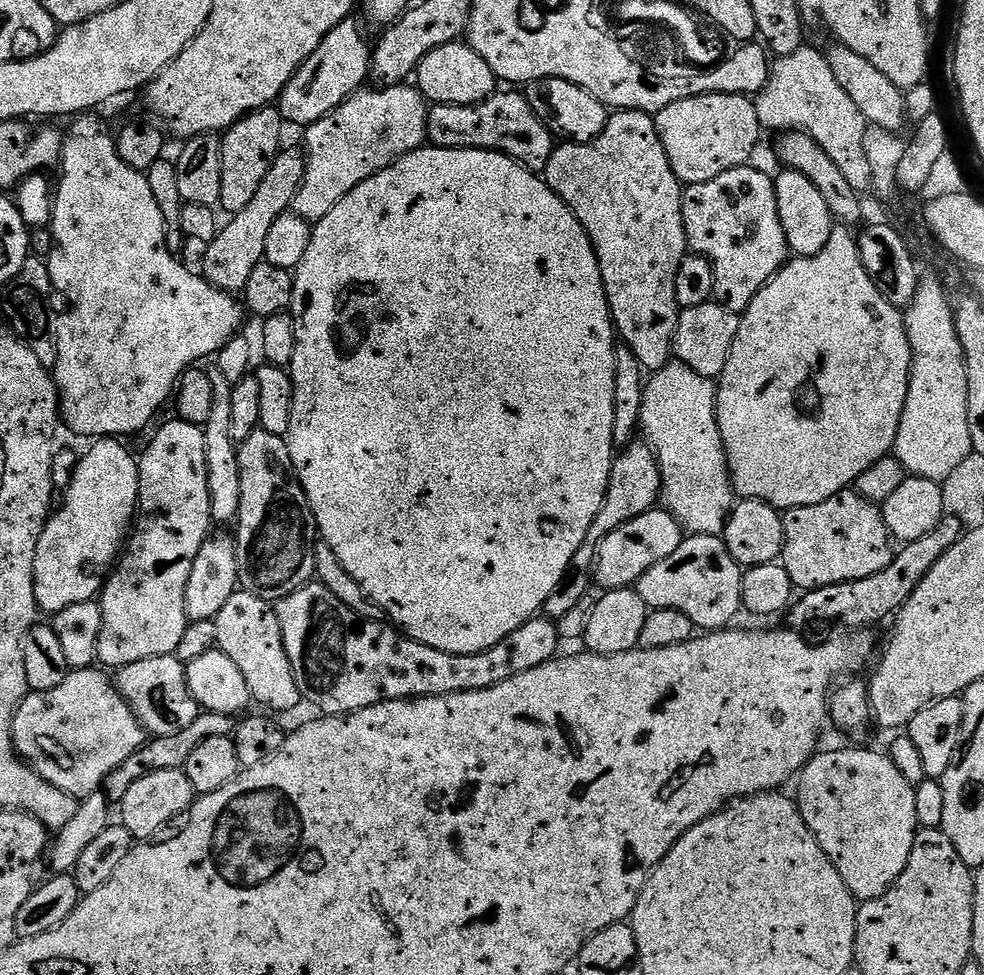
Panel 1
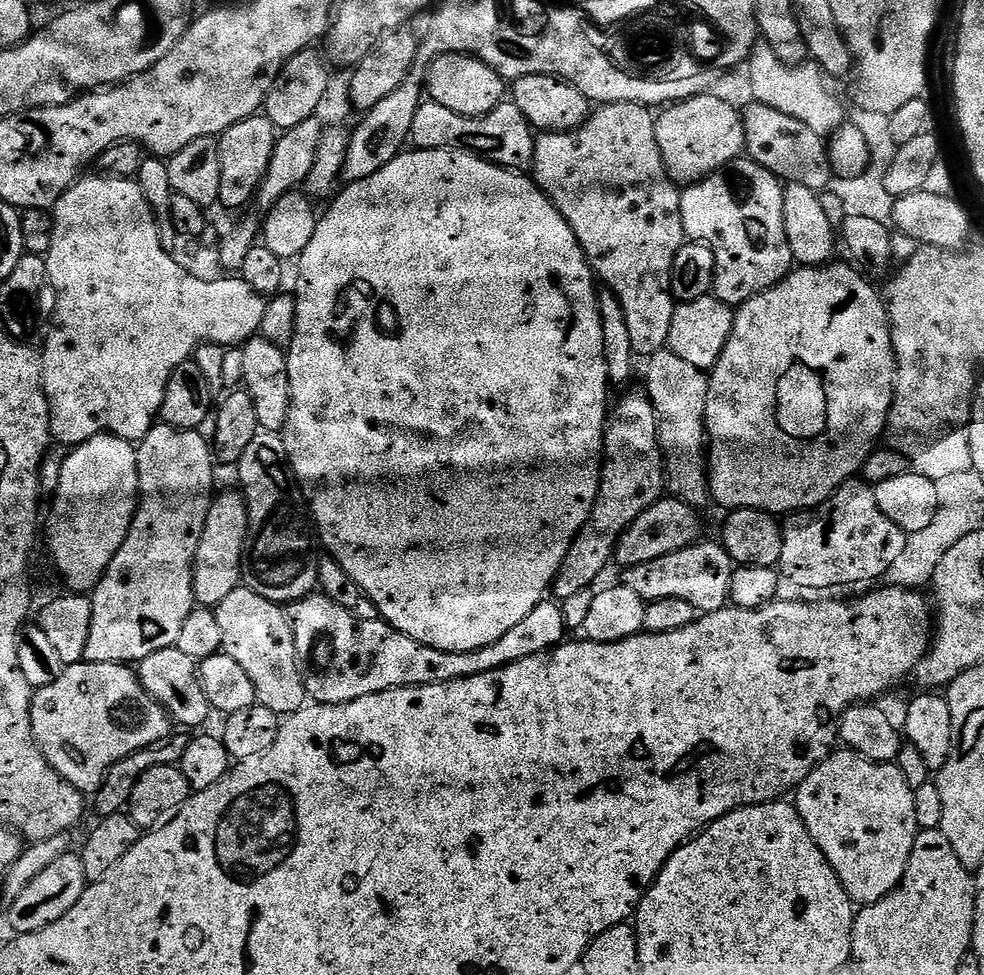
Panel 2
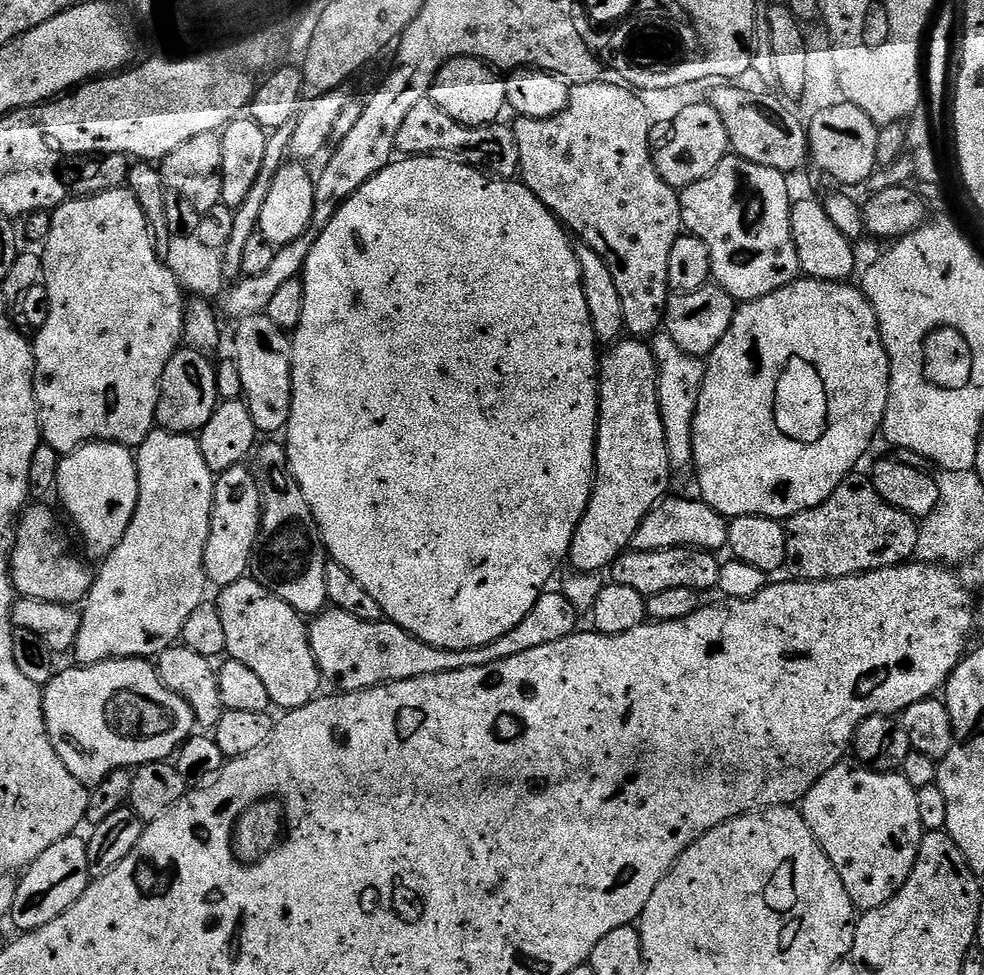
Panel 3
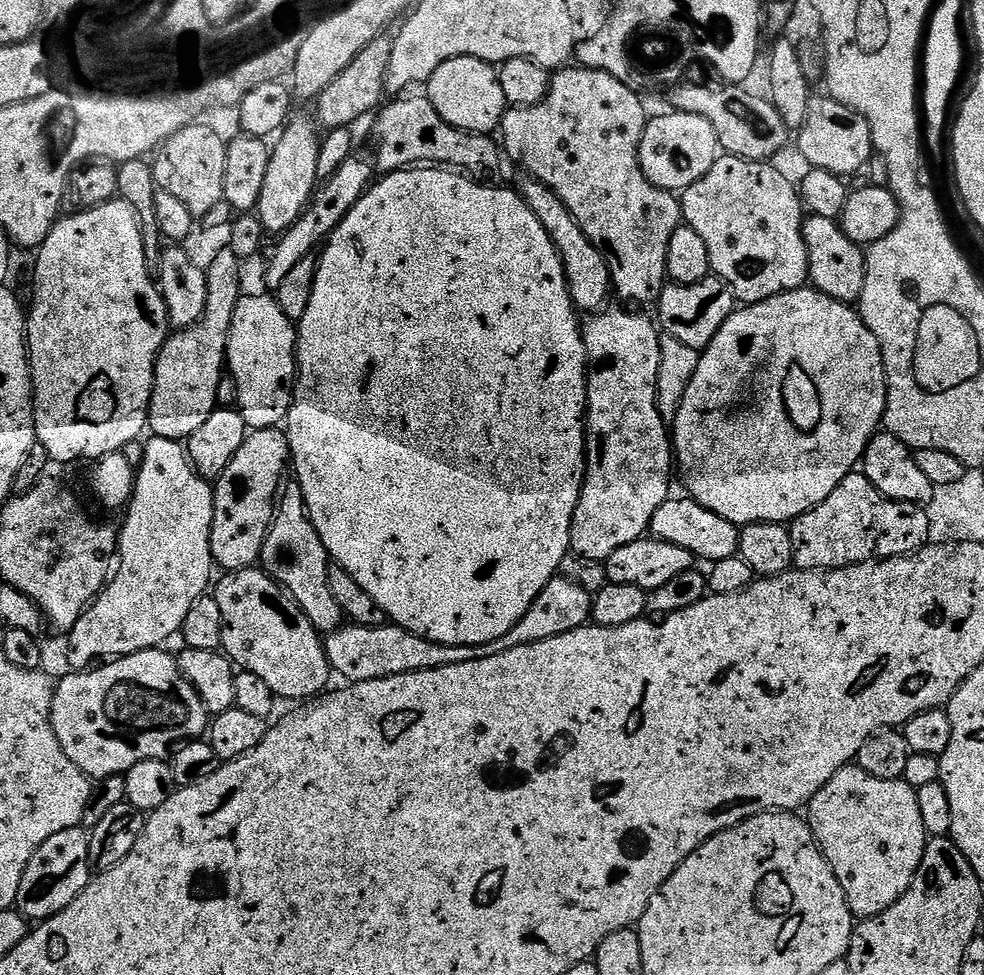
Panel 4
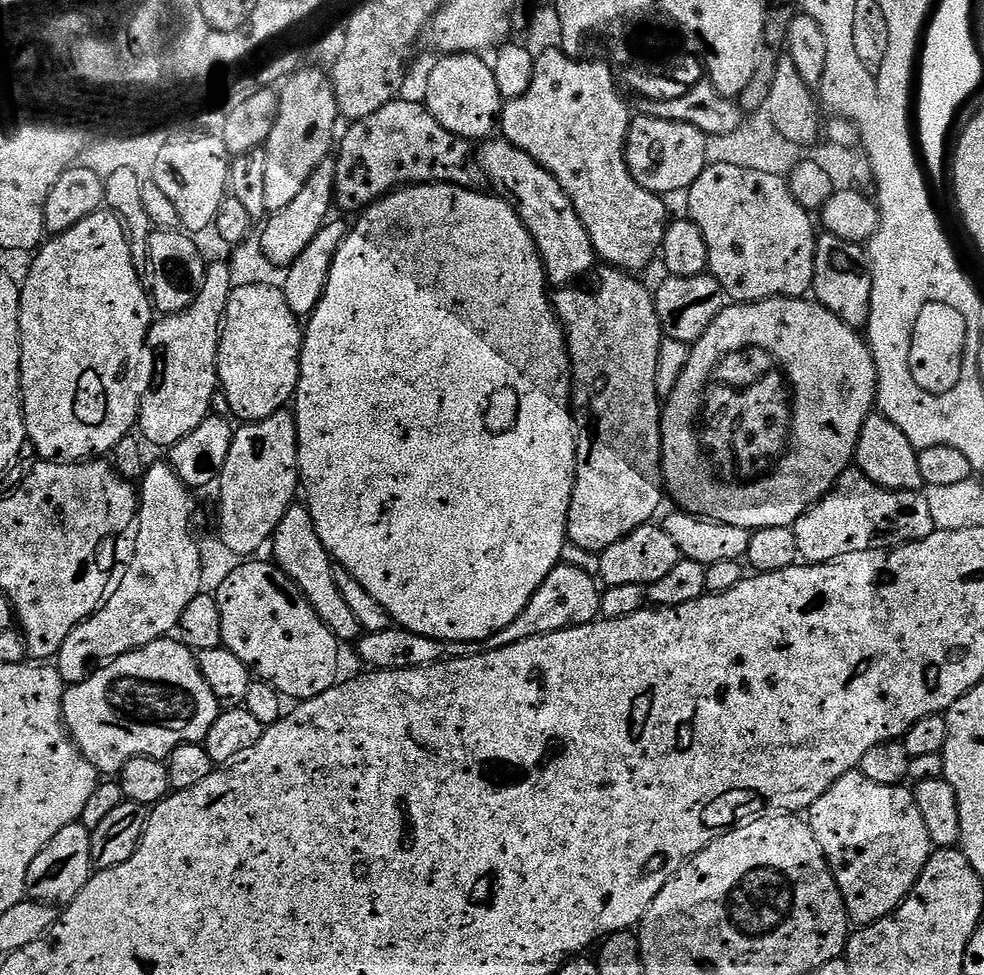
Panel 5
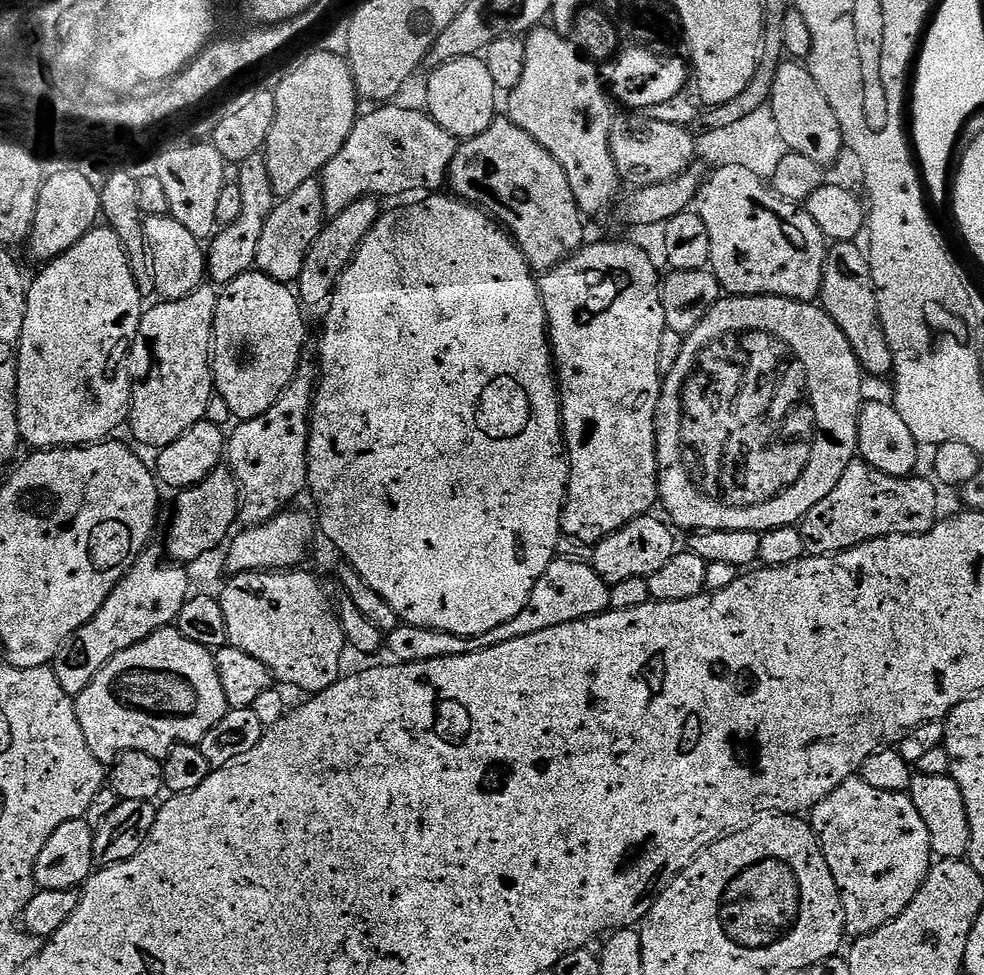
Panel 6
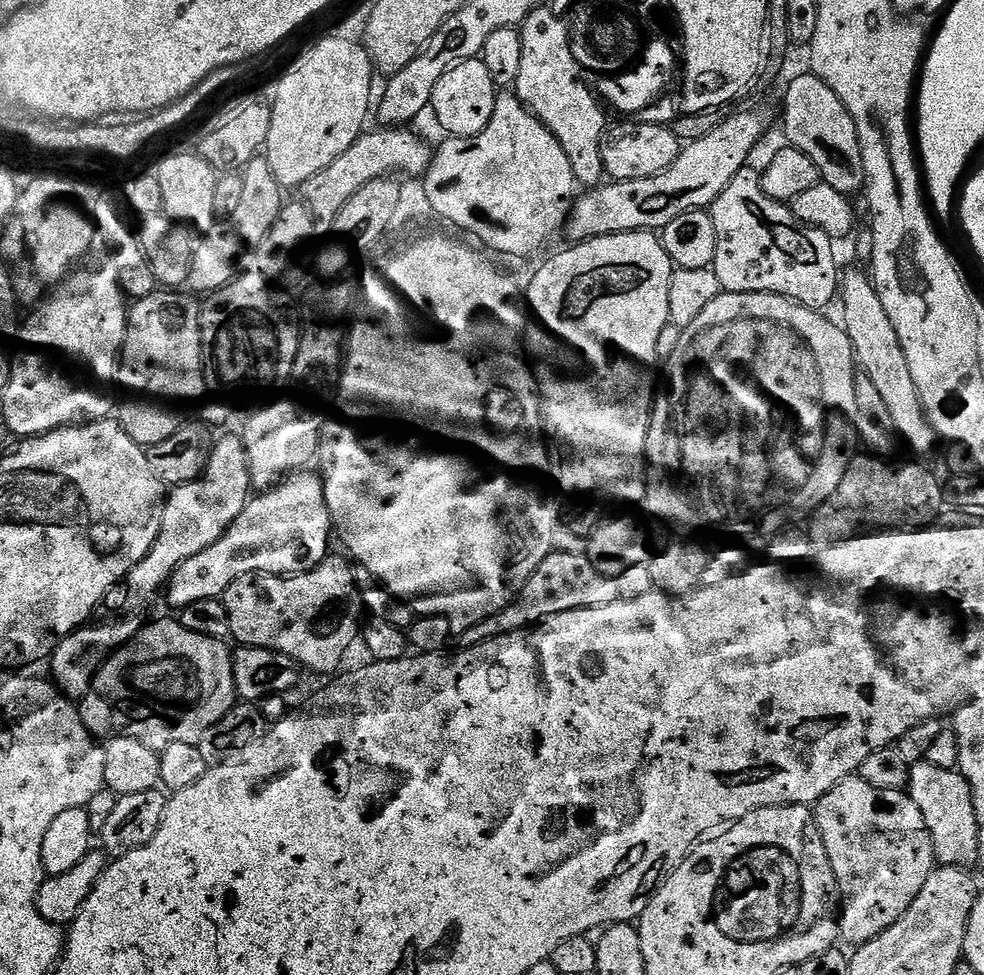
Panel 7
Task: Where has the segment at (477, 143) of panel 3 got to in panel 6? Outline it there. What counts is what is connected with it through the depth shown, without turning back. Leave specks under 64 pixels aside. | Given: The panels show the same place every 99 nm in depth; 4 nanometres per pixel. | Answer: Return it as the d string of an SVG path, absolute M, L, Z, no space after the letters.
M376 106L373 112L363 113L342 150L320 173L325 217L342 214L346 206L365 198L400 196L403 192L432 194L445 187L458 147L456 137L442 130L427 111L392 107L396 106Z

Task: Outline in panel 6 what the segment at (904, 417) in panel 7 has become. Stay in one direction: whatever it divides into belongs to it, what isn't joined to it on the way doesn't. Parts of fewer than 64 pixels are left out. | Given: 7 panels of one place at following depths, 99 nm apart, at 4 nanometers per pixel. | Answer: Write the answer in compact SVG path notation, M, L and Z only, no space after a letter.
M836 242L829 247L828 256L824 260L824 277L818 300L827 316L838 326L838 330L846 334L861 369L869 377L887 377L892 370L892 351L890 342L886 342L886 334L880 321L868 254L858 245L856 242Z

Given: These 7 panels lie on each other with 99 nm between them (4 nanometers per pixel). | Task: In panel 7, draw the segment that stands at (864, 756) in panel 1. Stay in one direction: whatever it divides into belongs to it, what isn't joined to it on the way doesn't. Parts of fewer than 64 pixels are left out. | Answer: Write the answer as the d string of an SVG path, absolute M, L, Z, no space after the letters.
M859 774L848 776L834 790L830 790L815 804L816 825L822 834L830 866L834 870L839 899L842 901L840 922L840 940L843 943L859 946L878 938L918 898L926 878L930 878L933 868L937 867L932 835L922 818L922 810L912 801L907 791L877 790L870 782L863 780Z

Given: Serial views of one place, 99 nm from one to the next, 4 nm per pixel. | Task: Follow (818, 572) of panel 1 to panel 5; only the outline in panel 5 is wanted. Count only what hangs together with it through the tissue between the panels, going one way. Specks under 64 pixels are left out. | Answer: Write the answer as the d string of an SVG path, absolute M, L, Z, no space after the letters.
M850 466L821 500L796 519L791 527L800 556L809 564L825 564L846 554L871 548L892 548L921 540L937 531L927 498L920 492L892 492Z

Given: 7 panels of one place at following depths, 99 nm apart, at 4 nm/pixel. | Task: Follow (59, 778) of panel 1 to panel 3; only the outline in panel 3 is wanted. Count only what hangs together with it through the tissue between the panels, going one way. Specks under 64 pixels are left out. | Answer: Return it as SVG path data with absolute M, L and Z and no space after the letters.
M129 658L126 660L103 660L100 664L71 667L66 669L65 672L57 671L53 675L52 681L43 685L42 691L44 694L44 717L46 718L48 737L50 742L54 742L54 750L58 750L58 758L62 758L62 762L66 762L66 770L70 770L70 774L74 774L74 778L78 778L78 782L91 786L102 782L102 778L106 778L106 774L110 774L119 768L135 770L142 764L158 764L167 761L169 758L175 757L180 751L180 745L189 736L193 735L197 723L190 706L182 698L178 698L178 694L174 694L174 690L170 690L165 686L162 678L156 672L155 663L144 658Z

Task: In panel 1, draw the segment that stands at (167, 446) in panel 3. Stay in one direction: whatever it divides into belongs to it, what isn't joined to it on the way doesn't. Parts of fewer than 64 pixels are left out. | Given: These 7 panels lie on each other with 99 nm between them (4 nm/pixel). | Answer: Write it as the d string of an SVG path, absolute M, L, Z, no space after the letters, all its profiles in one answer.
M173 418L169 424L162 425L153 434L152 441L148 444L149 460L139 461L141 477L148 478L148 475L152 475L154 479L161 480L164 484L152 484L149 488L147 485L147 498L141 499L138 508L143 515L145 512L149 516L149 520L141 519L135 525L137 528L132 541L126 544L118 563L104 581L104 587L98 597L102 610L102 634L98 638L96 658L101 665L109 664L104 665L109 669L119 670L130 662L142 662L142 658L173 655L178 642L182 642L182 634L190 622L184 601L186 582L190 582L190 570L194 566L194 558L198 558L198 550L202 550L205 540L210 535L209 521L207 519L204 521L200 517L209 515L207 495L200 494L193 500L188 497L188 491L192 488L188 479L191 476L207 477L205 450L206 438L203 427Z

